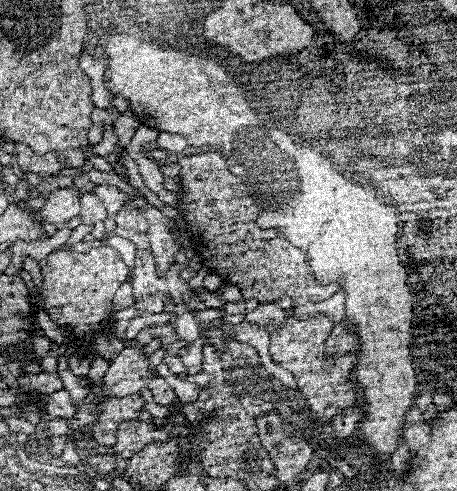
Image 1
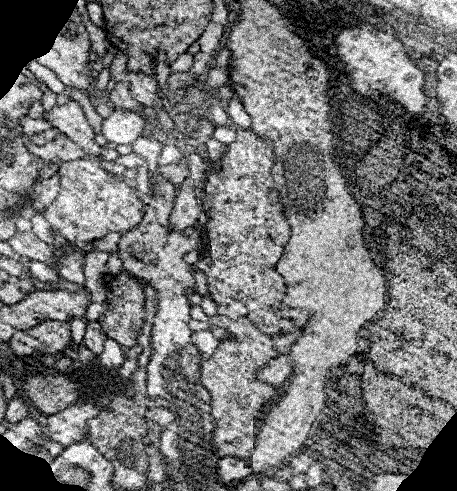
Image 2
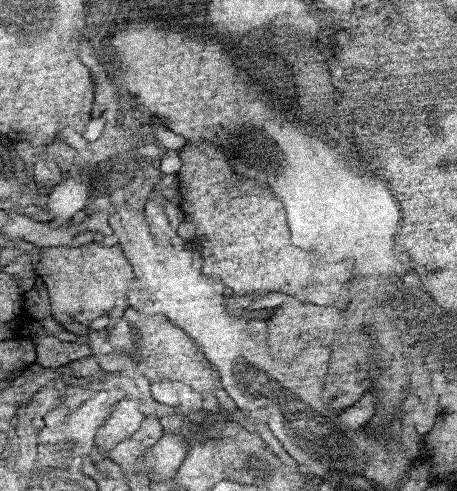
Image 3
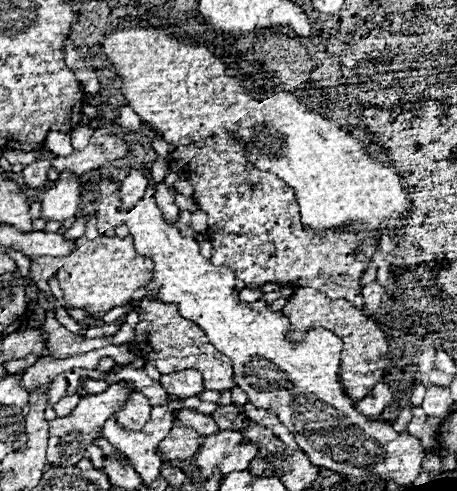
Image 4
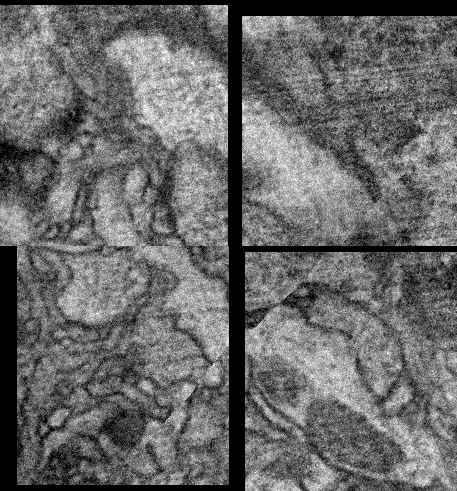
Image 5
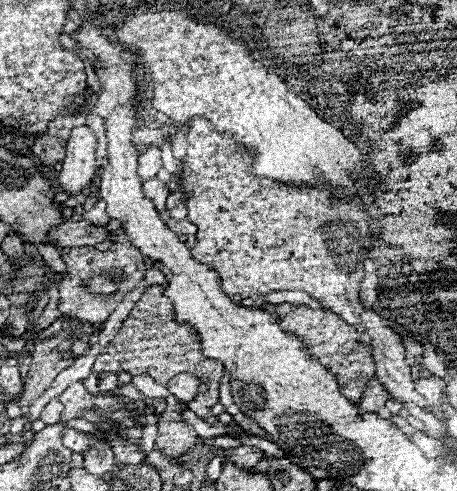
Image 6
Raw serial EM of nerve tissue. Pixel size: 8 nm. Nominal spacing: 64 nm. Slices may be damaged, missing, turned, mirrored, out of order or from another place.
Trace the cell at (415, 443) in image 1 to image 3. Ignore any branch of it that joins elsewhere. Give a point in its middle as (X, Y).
(424, 419)

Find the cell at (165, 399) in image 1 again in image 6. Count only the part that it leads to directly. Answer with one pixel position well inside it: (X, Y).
(186, 387)

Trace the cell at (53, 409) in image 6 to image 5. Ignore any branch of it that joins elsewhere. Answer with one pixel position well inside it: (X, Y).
(57, 418)

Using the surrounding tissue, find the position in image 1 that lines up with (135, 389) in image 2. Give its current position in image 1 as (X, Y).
(226, 409)

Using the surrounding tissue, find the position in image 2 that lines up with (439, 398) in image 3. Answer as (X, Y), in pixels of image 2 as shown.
(309, 480)

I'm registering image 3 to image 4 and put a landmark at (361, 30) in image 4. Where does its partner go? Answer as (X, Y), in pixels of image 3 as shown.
(372, 22)

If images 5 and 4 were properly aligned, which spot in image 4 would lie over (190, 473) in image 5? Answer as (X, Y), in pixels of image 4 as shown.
(172, 482)

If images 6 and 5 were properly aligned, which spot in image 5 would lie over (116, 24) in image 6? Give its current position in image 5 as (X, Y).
(103, 40)

